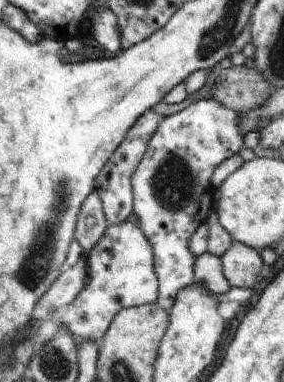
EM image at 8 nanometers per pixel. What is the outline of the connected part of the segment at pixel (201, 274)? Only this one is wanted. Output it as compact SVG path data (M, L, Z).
M210 253L201 254L193 266L193 284L205 288L211 294L225 294L232 287L223 276L219 257Z

